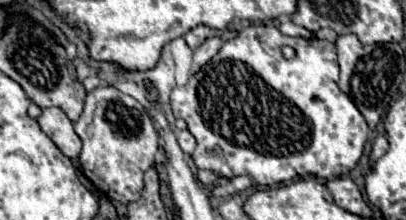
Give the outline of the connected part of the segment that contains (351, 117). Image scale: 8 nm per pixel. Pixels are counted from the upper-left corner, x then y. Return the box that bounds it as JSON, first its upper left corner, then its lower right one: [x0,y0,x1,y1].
[172,24,368,186]

